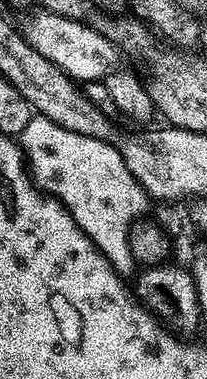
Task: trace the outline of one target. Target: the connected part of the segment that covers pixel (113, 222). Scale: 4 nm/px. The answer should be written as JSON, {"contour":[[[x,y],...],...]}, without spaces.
{"contour":[[[36,114],[32,117],[32,132],[22,130],[18,138],[18,147],[26,161],[30,179],[41,193],[47,194],[52,200],[63,205],[65,211],[72,216],[73,223],[92,240],[97,250],[112,264],[115,272],[127,274],[134,266],[130,239],[134,232],[132,223],[147,210],[150,197],[134,178],[134,174],[130,174],[124,155],[115,143],[74,134],[66,129],[60,132],[61,128],[62,126],[58,126],[54,121]]]}

